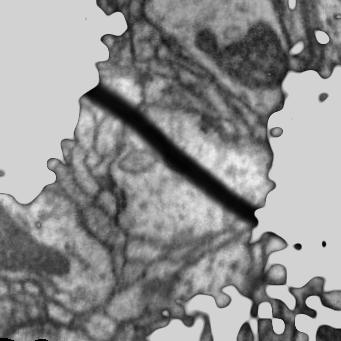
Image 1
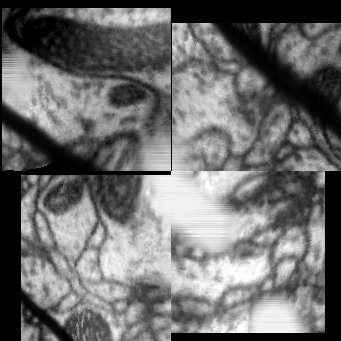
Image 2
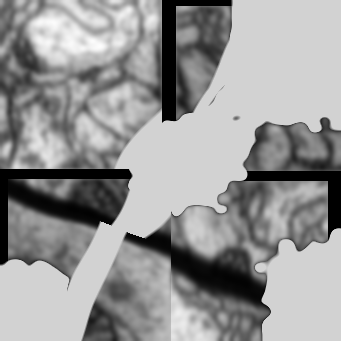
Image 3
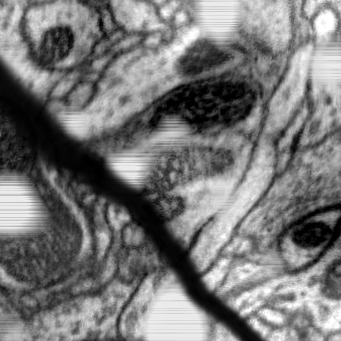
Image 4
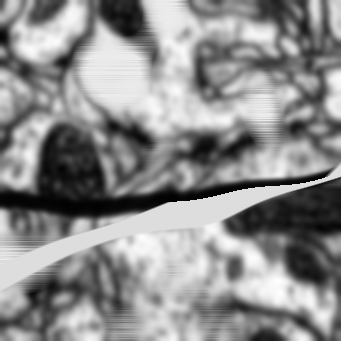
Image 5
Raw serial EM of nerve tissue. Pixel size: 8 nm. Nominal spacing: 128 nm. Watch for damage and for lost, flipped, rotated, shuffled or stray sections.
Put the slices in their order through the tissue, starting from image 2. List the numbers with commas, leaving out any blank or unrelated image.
2, 5, 3, 1, 4

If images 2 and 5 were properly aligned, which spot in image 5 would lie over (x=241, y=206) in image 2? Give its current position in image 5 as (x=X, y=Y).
(x=249, y=61)

